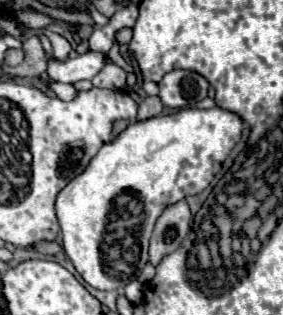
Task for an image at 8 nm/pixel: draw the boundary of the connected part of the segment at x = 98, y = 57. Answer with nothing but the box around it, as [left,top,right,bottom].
[47,52,106,84]

